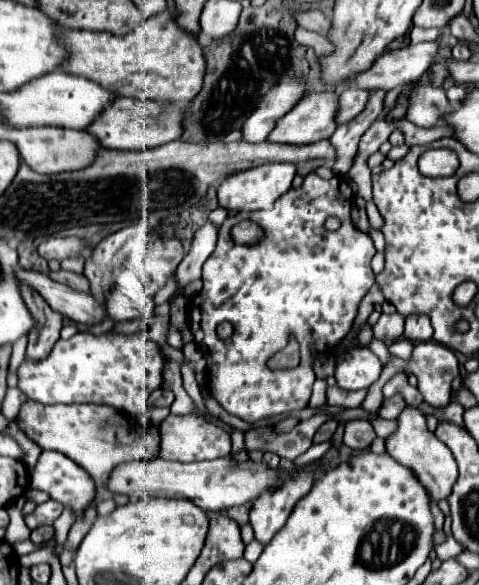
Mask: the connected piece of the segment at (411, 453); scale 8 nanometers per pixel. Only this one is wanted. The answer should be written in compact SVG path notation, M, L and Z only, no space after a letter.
M405 407L399 415L399 427L393 435L387 437L387 453L397 459L401 465L413 469L423 483L423 487L429 491L433 501L447 499L451 495L451 489L457 481L457 463L453 459L453 453L449 447L445 447L435 433L431 433L425 425L425 415L415 407Z

